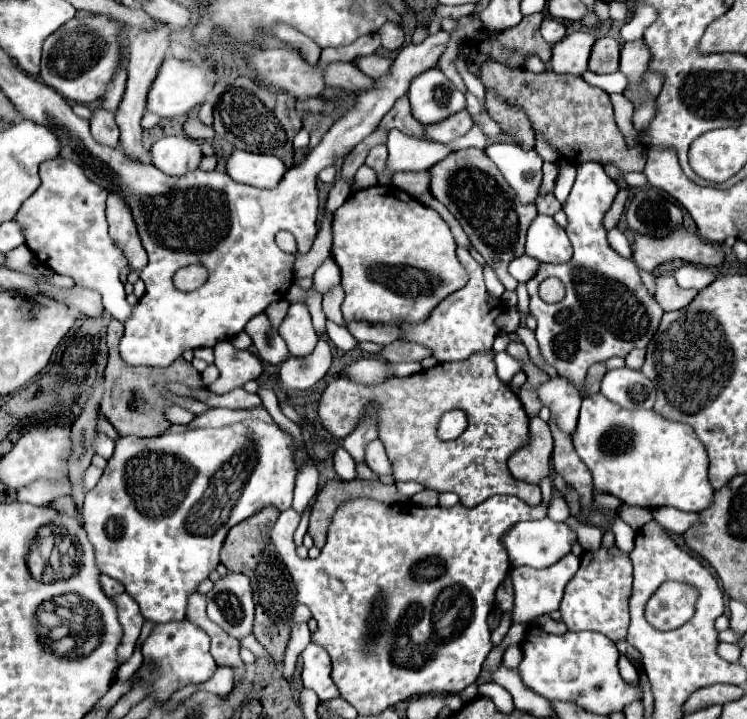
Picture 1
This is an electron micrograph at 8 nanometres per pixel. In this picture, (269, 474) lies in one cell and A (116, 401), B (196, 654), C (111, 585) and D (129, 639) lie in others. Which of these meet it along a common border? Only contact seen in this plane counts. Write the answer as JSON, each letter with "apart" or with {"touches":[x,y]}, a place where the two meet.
{"A":{"touches":[146,437]},"B":{"touches":[170,621]},"C":{"touches":[116,580]},"D":{"touches":[136,602]}}

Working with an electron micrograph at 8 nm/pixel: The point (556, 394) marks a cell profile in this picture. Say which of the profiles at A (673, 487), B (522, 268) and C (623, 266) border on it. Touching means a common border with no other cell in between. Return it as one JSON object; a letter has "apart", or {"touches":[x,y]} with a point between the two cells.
{"A":{"touches":[578,416]},"B":"apart","C":{"touches":[571,381]}}

